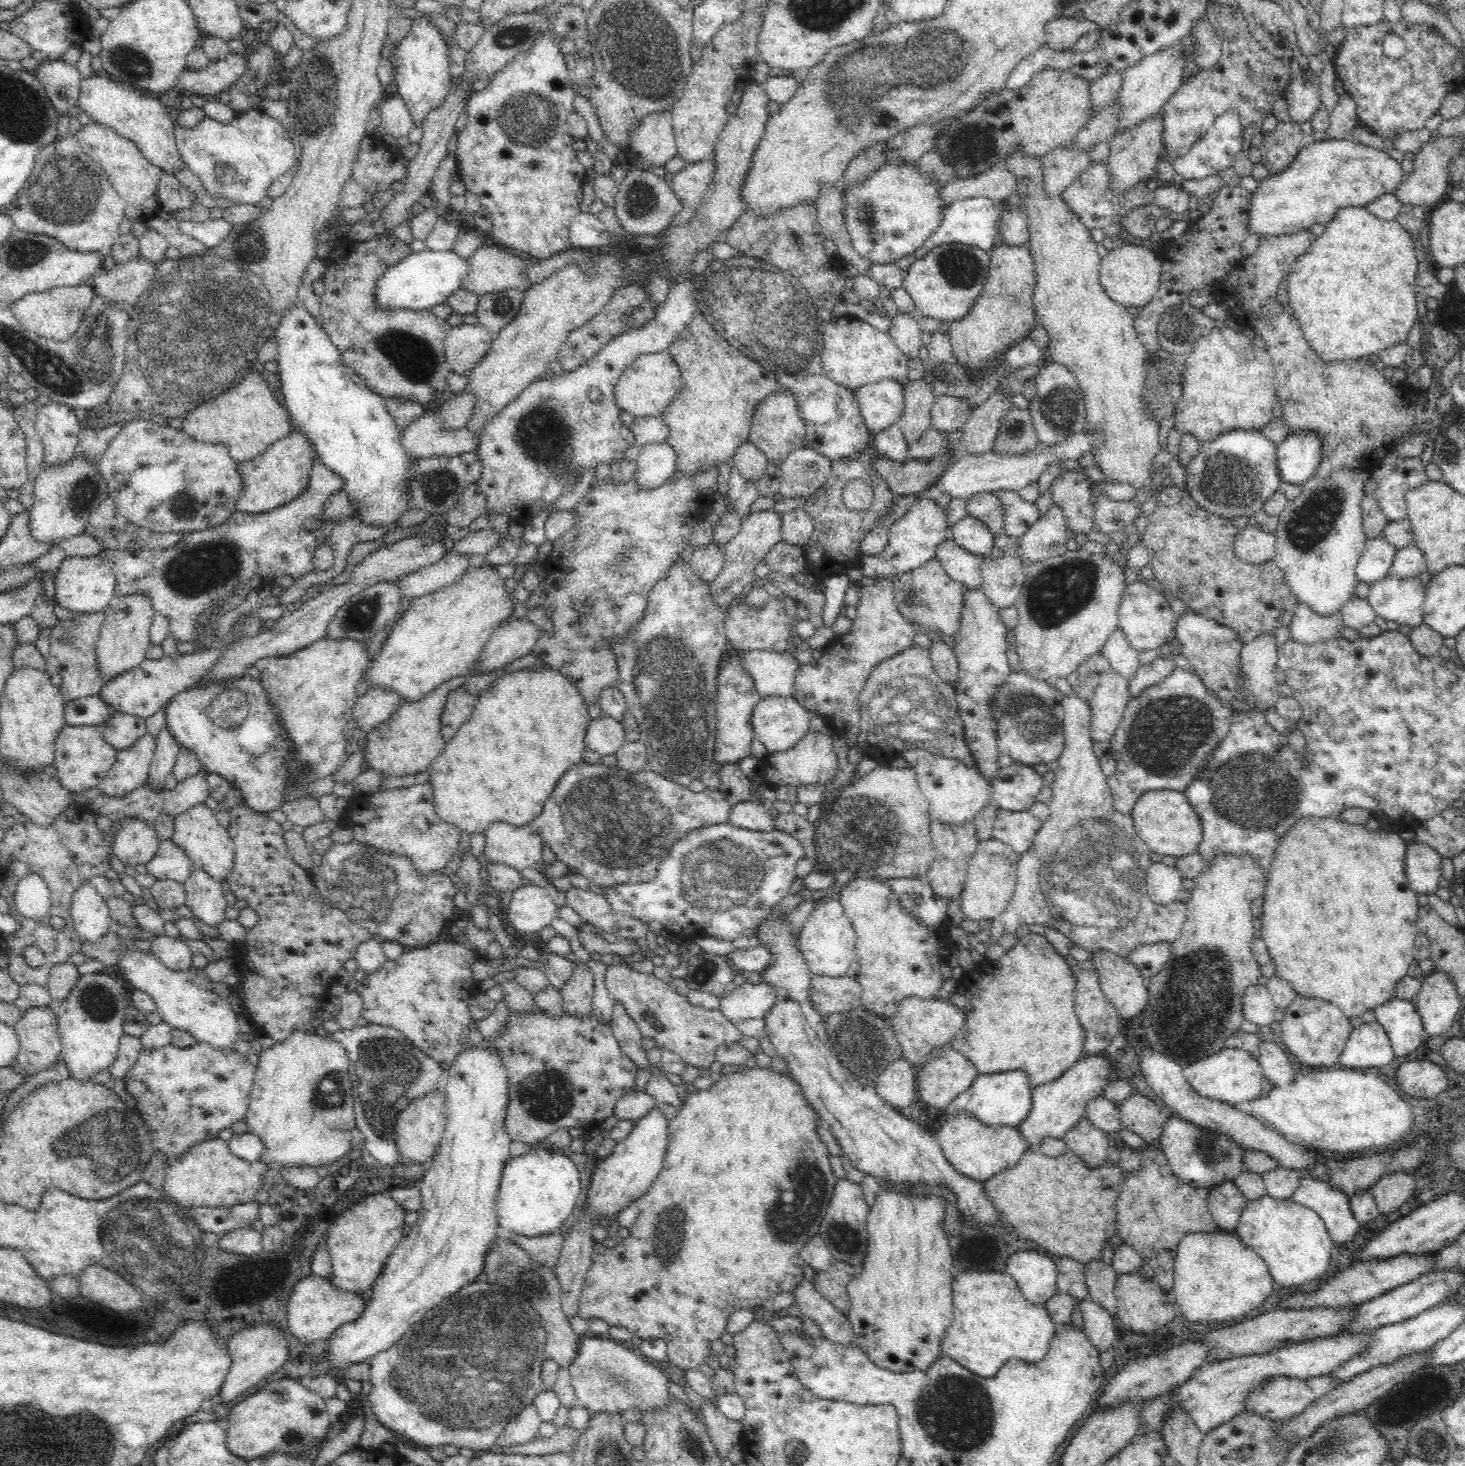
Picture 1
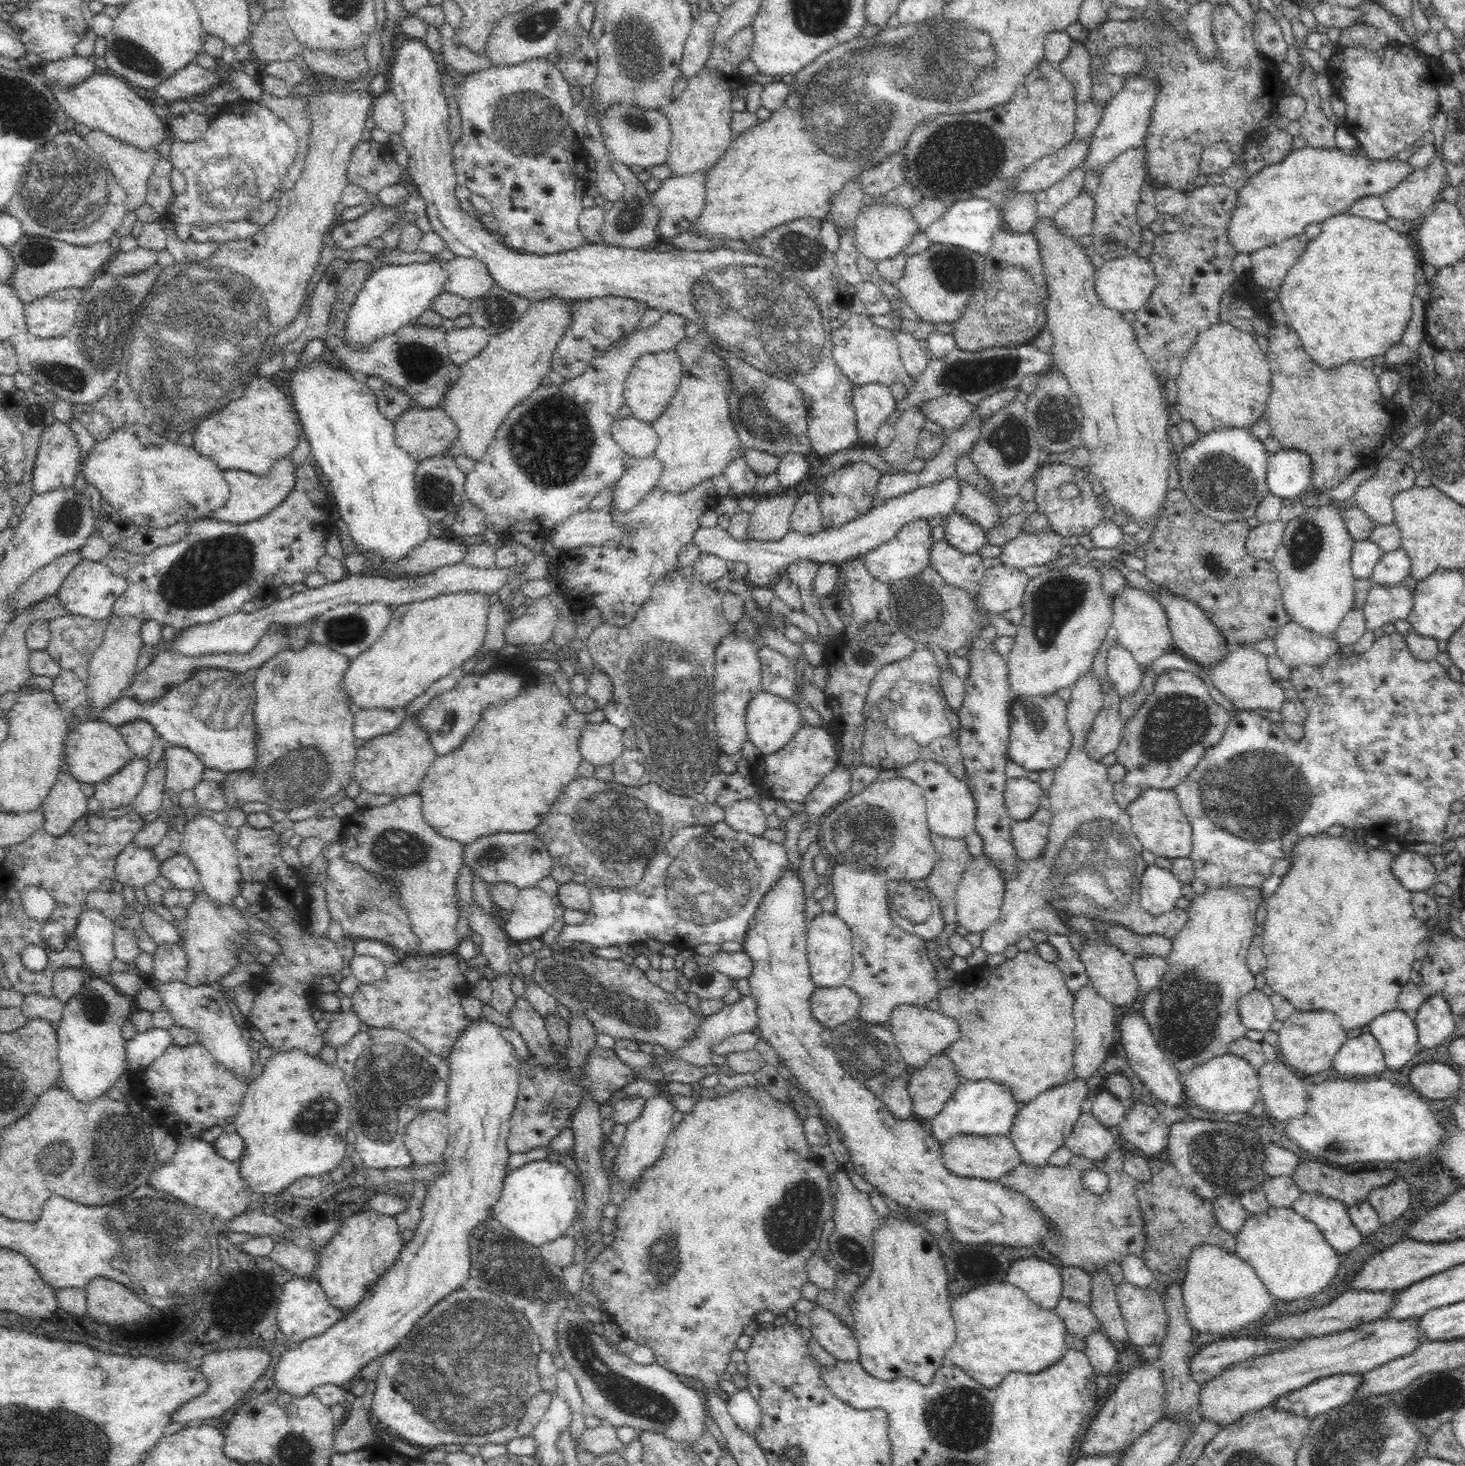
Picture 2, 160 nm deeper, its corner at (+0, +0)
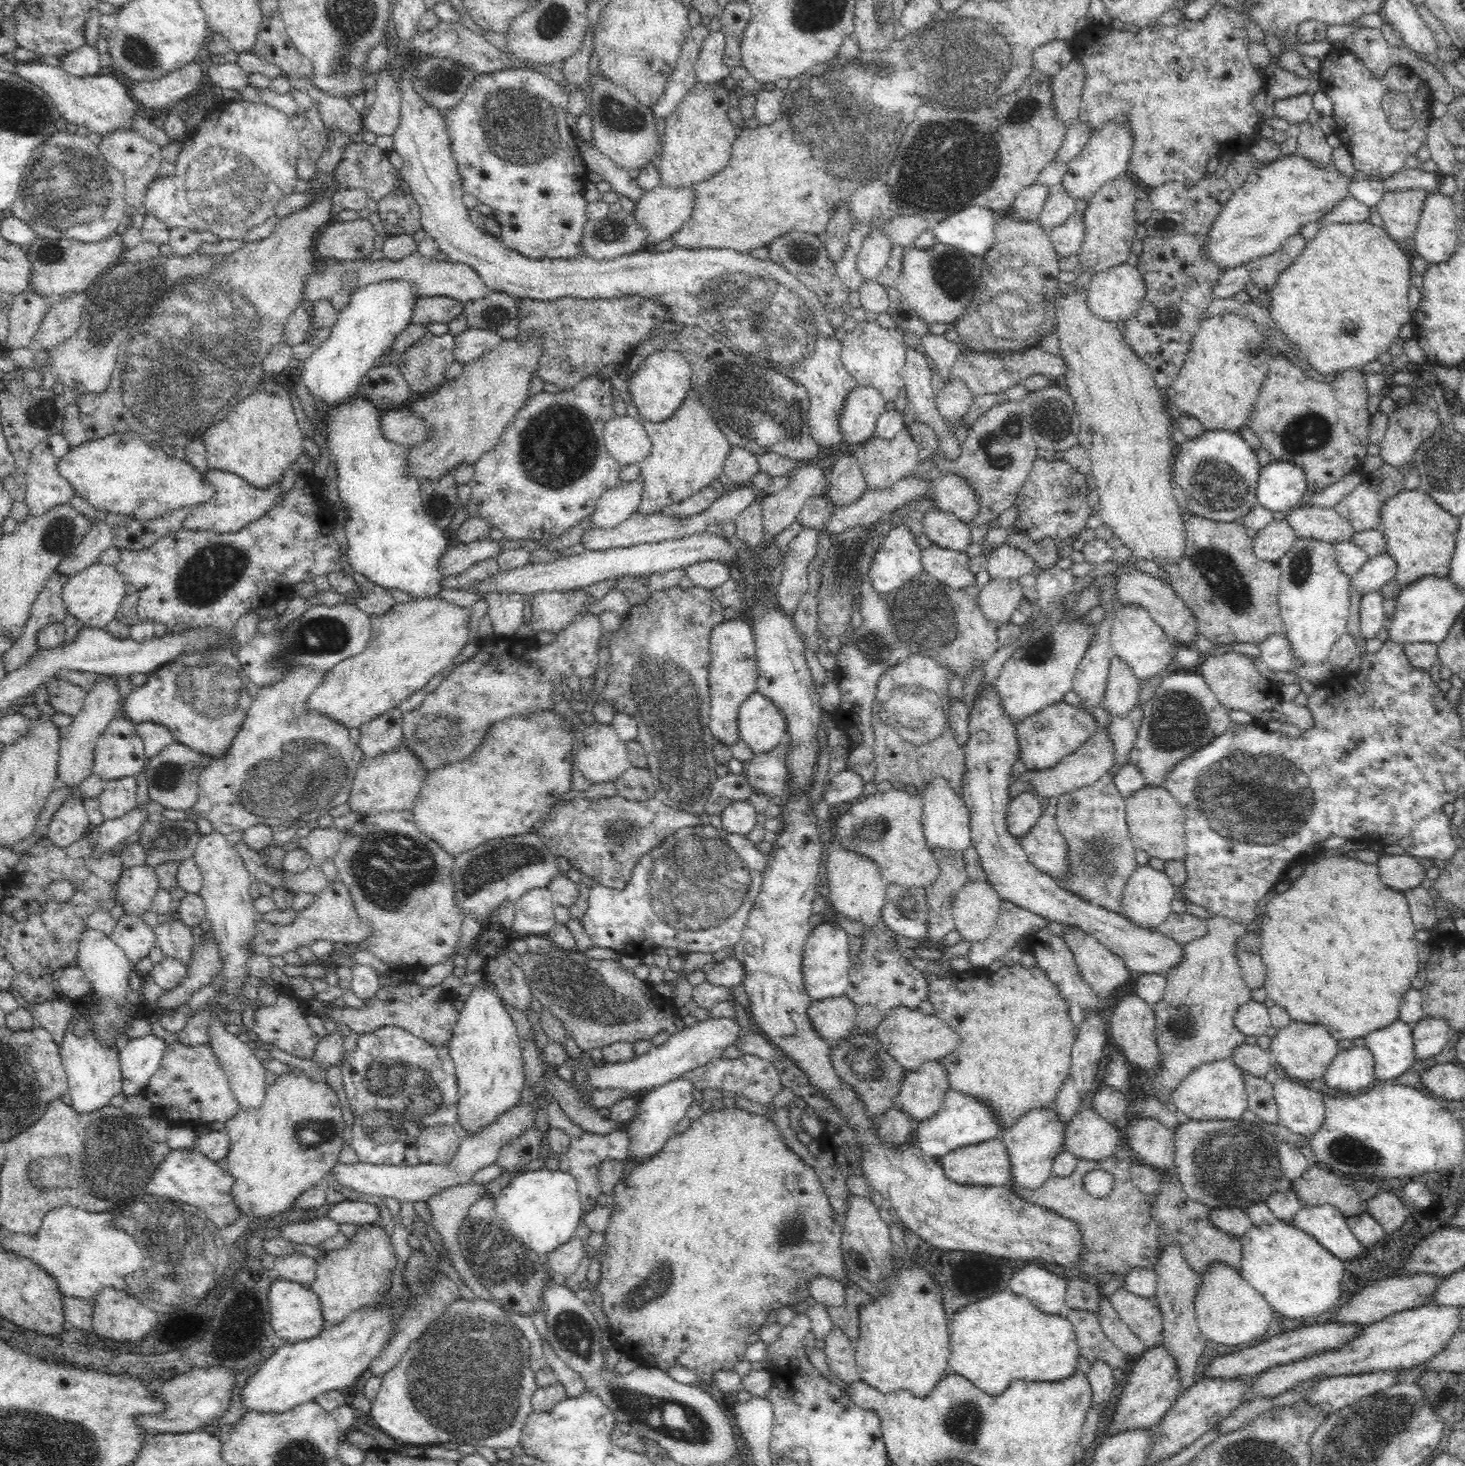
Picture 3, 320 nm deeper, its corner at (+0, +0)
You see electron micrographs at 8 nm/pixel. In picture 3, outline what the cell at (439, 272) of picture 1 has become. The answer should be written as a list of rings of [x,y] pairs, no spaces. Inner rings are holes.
[[[407,280],[372,282],[351,294],[351,299],[339,312],[326,341],[309,355],[302,366],[301,378],[319,407],[348,402],[360,393],[362,377],[376,366],[396,337],[409,325],[413,315],[415,286]]]

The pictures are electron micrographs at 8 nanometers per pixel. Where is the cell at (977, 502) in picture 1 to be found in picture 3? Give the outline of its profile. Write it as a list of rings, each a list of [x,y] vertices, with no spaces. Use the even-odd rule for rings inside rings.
[[[956,474],[935,475],[928,491],[931,492],[931,497],[935,500],[935,506],[938,509],[954,513],[958,520],[965,523],[970,522],[980,508],[973,489]]]

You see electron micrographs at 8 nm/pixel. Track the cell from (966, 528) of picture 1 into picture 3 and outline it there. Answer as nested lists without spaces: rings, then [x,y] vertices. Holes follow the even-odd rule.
[[[928,511],[922,518],[924,533],[932,545],[964,553],[971,542],[971,529],[952,512]]]

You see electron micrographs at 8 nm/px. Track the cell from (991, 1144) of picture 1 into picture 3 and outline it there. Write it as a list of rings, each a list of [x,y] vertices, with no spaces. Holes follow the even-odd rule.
[[[1001,1136],[991,1138],[986,1142],[962,1146],[962,1148],[952,1150],[952,1152],[940,1157],[939,1160],[946,1178],[958,1185],[1010,1186],[1012,1184],[1010,1157]]]

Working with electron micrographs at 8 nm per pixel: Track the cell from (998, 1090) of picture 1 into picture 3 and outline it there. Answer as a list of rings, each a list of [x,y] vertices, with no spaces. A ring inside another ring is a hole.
[[[954,1090],[946,1092],[941,1108],[931,1118],[915,1123],[912,1139],[915,1145],[926,1156],[940,1158],[962,1146],[970,1146],[986,1142],[996,1136],[1001,1136],[1001,1126],[998,1125],[998,1115],[984,1105],[975,1096],[968,1096]]]

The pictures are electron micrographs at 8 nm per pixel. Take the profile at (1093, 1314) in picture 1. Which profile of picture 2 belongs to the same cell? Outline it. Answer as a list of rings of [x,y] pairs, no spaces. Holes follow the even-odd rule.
[[[1101,1329],[1085,1340],[1085,1353],[1096,1374],[1109,1375],[1119,1356],[1119,1346]]]

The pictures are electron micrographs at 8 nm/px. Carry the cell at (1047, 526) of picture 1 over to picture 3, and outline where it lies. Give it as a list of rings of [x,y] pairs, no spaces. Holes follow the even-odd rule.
[[[1005,543],[988,553],[987,560],[990,579],[1017,580],[1035,568],[1029,555]]]

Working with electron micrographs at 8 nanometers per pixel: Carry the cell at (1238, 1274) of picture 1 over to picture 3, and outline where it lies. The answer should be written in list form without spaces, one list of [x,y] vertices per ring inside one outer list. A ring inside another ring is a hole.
[[[1213,1263],[1200,1276],[1194,1296],[1197,1325],[1202,1335],[1216,1344],[1238,1346],[1258,1342],[1266,1334],[1274,1309],[1266,1299],[1241,1277],[1240,1271],[1222,1263]]]

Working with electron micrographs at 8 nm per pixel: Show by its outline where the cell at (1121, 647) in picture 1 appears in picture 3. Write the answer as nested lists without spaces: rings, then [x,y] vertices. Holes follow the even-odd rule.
[[[1114,656],[1108,668],[1108,678],[1103,706],[1112,717],[1124,717],[1134,709],[1139,700],[1140,681],[1127,662]]]

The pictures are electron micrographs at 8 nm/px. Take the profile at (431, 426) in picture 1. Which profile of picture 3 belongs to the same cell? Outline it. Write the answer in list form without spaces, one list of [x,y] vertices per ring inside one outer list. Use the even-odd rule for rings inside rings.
[[[405,408],[384,412],[380,420],[382,436],[405,447],[423,443],[431,435],[431,428]]]

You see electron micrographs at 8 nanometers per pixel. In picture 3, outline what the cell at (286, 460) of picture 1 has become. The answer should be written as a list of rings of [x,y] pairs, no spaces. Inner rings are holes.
[[[208,469],[204,472],[205,481],[214,487],[214,496],[197,507],[190,508],[189,515],[183,522],[188,530],[213,530],[214,532],[238,532],[244,526],[264,516],[275,504],[281,493],[281,483],[276,482],[266,488],[256,488],[242,480],[237,474],[223,470]]]

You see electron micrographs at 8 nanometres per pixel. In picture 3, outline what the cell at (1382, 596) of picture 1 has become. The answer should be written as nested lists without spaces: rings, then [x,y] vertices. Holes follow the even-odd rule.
[[[1373,591],[1362,595],[1360,604],[1361,642],[1374,639],[1380,629],[1386,624],[1383,598],[1380,591]]]

